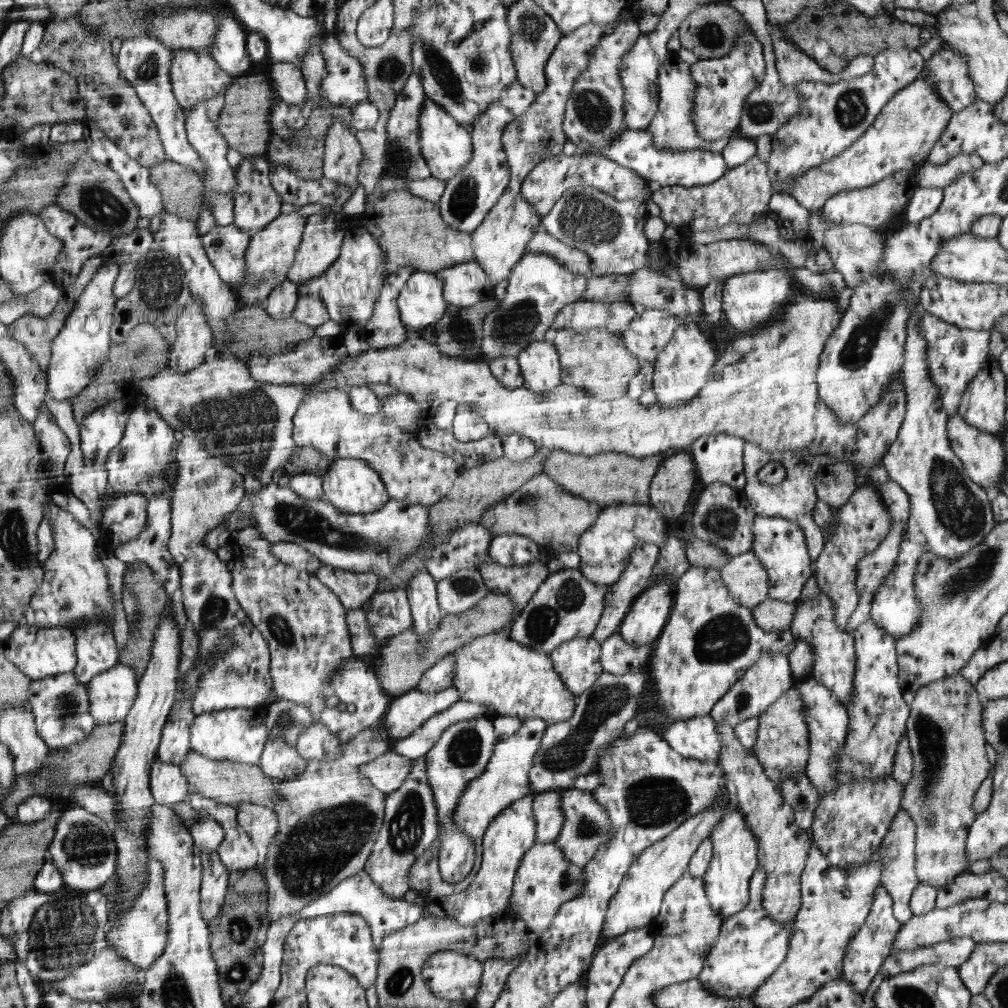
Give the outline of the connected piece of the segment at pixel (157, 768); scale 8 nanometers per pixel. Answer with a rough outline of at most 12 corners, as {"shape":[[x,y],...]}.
{"shape":[[158,758],[150,787],[170,807],[185,799],[190,784],[179,765]]}

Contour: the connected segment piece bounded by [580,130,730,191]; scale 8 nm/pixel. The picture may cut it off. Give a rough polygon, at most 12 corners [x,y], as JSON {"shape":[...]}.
{"shape":[[626,130],[604,155],[663,186],[702,186],[730,169],[723,156],[657,149],[648,130]]}

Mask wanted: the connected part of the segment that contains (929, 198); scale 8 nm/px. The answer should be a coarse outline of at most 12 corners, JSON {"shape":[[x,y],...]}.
{"shape":[[916,185],[905,204],[906,222],[932,216],[943,188]]}

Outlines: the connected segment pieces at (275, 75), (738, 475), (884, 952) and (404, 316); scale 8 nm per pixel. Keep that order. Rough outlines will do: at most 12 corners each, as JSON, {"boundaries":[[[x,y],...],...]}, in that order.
{"boundaries":[[[271,61],[268,75],[278,97],[304,103],[308,86],[300,66]],[[700,436],[687,450],[704,484],[746,486],[746,443]],[[881,885],[842,976],[864,998],[900,926]],[[414,272],[397,305],[421,336],[447,311],[435,273]]]}

